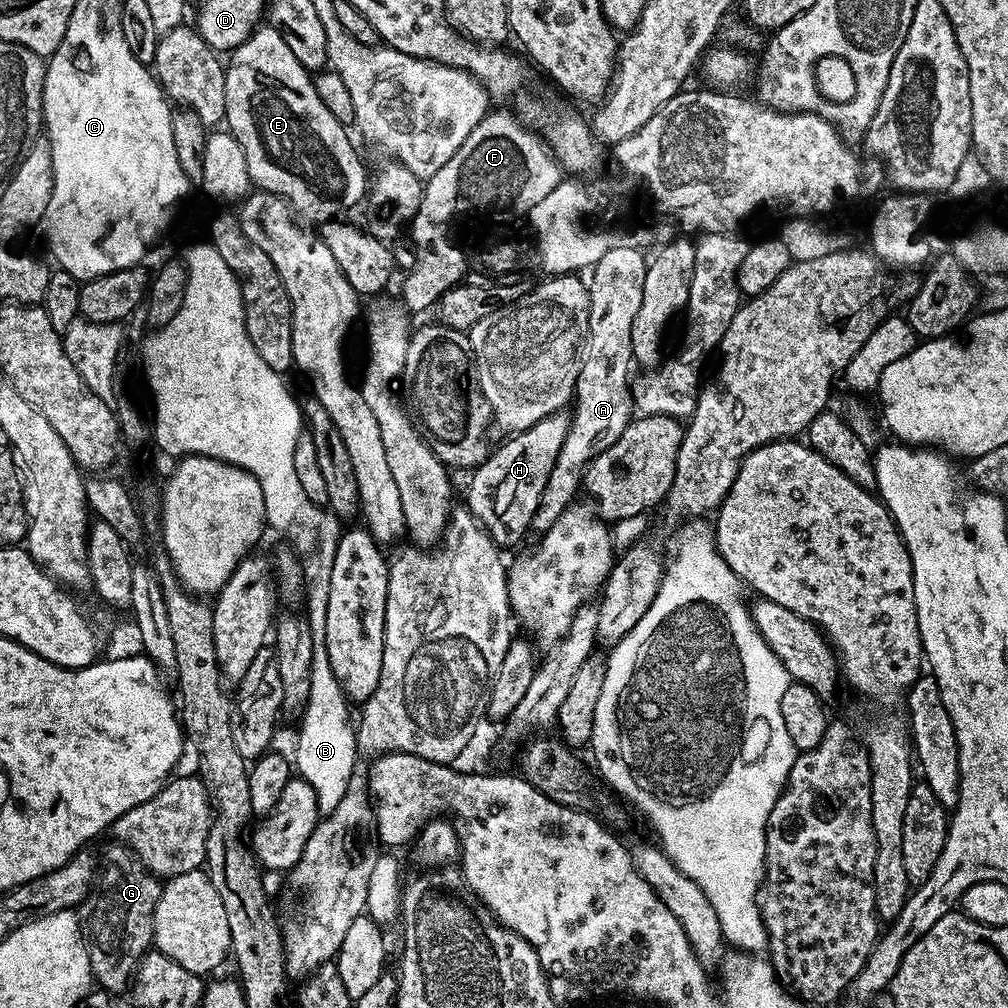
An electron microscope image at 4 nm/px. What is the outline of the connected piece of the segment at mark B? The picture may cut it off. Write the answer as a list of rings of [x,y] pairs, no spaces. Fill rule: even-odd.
[[[320,636],[320,640],[313,640],[313,661],[310,665],[310,694],[308,704],[304,707],[304,715],[299,721],[300,737],[296,740],[296,760],[294,756],[294,768],[299,779],[304,780],[314,790],[318,798],[318,806],[321,813],[333,812],[342,802],[342,794],[346,794],[348,783],[353,772],[357,771],[358,753],[356,750],[356,733],[354,724],[348,721],[348,705],[350,700],[345,695],[343,685],[336,679],[334,670],[330,666],[329,651],[326,648],[326,636]]]

